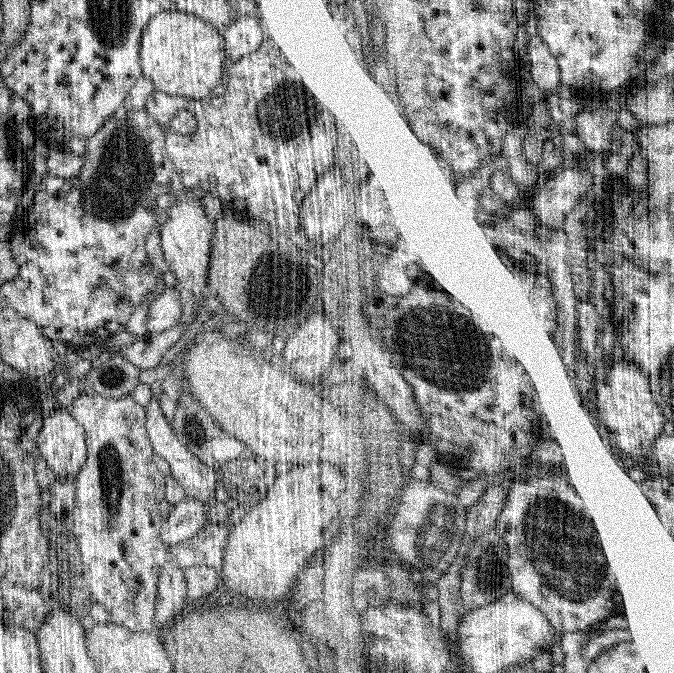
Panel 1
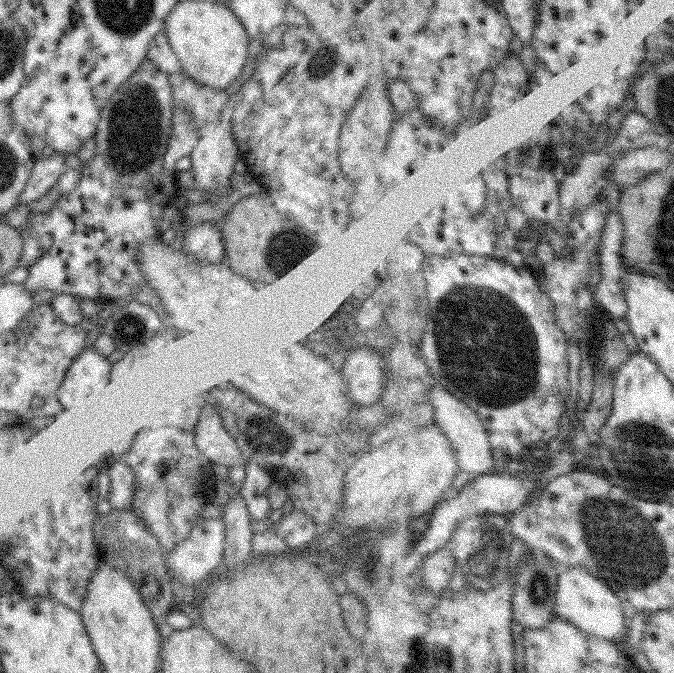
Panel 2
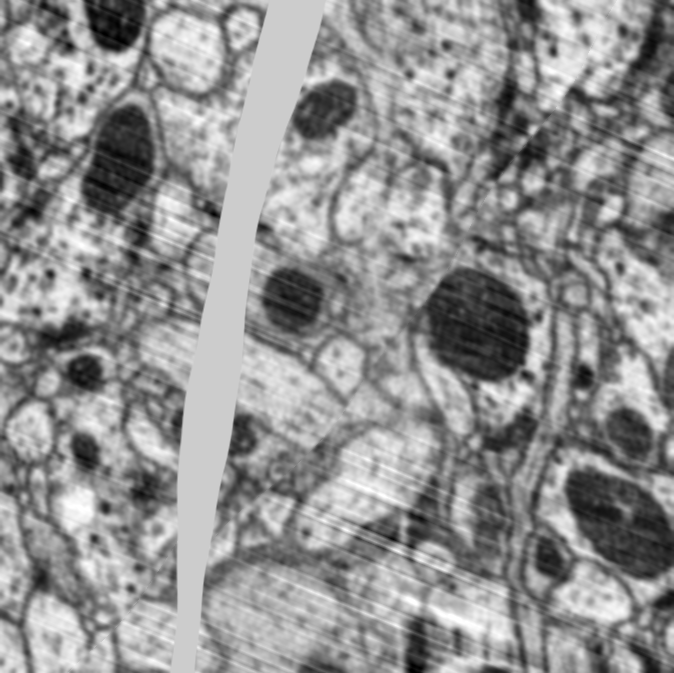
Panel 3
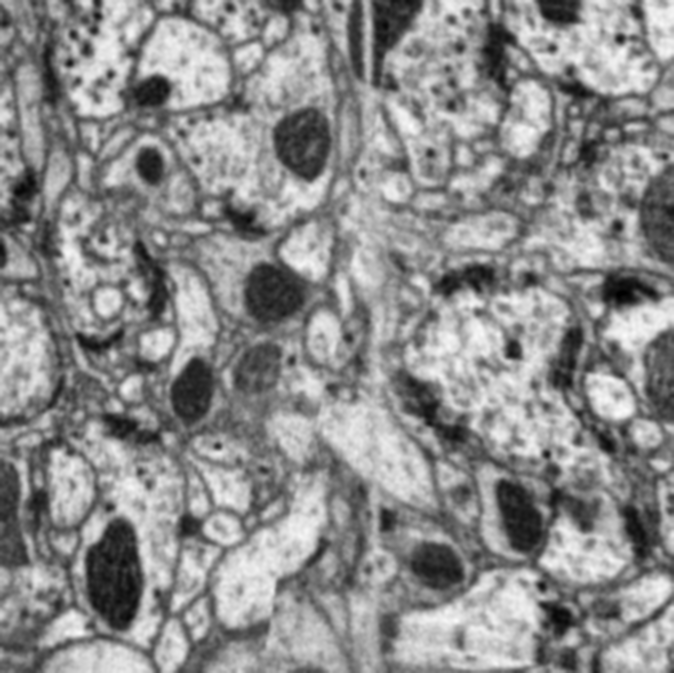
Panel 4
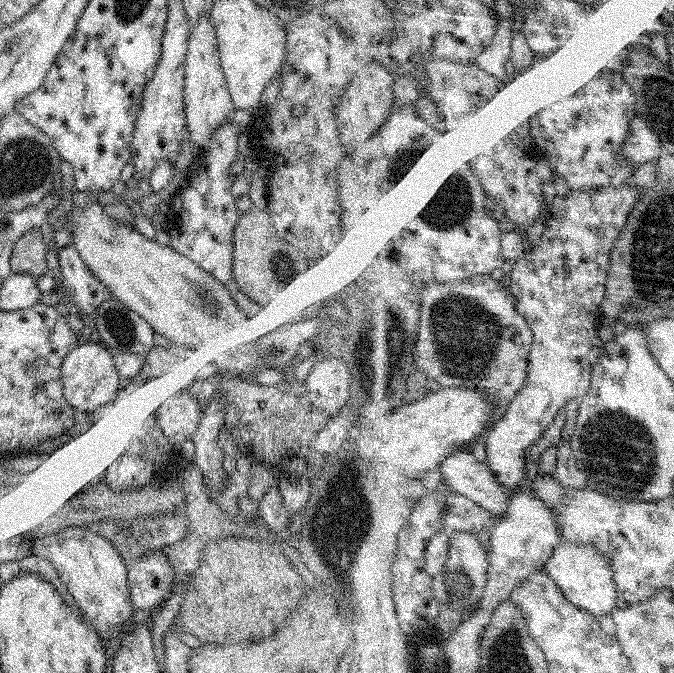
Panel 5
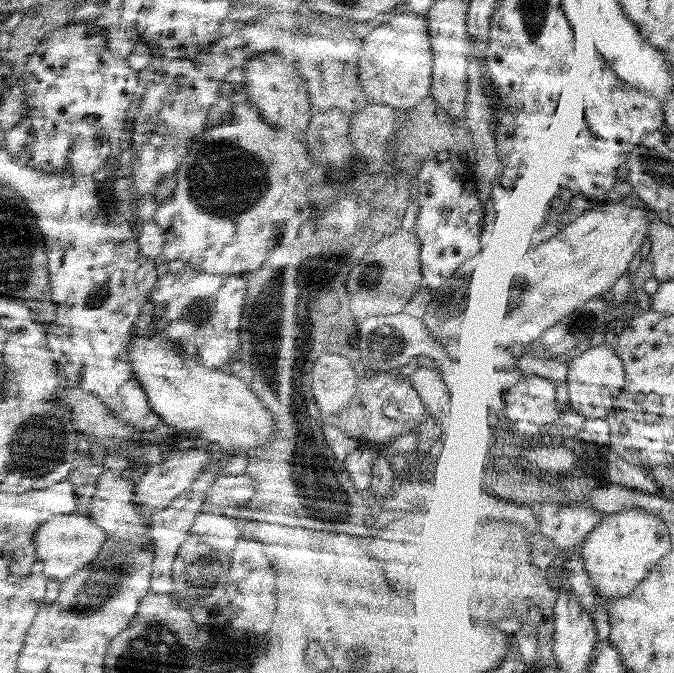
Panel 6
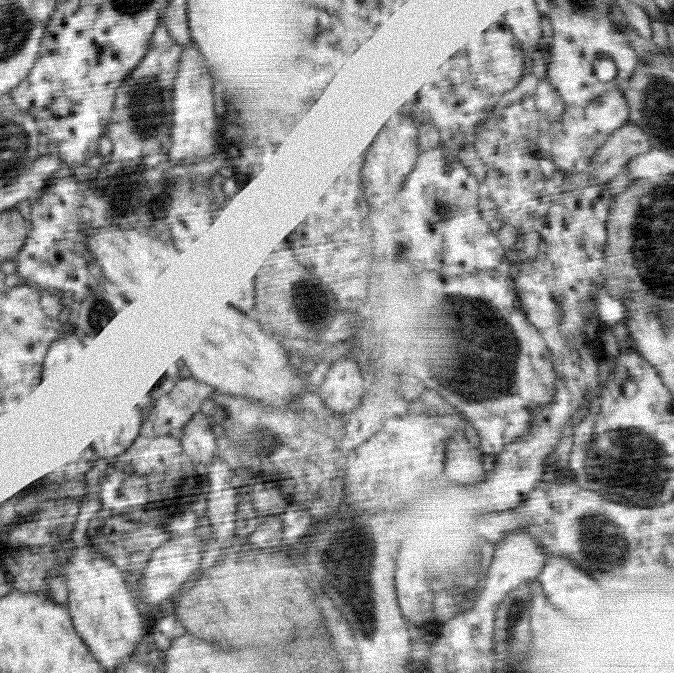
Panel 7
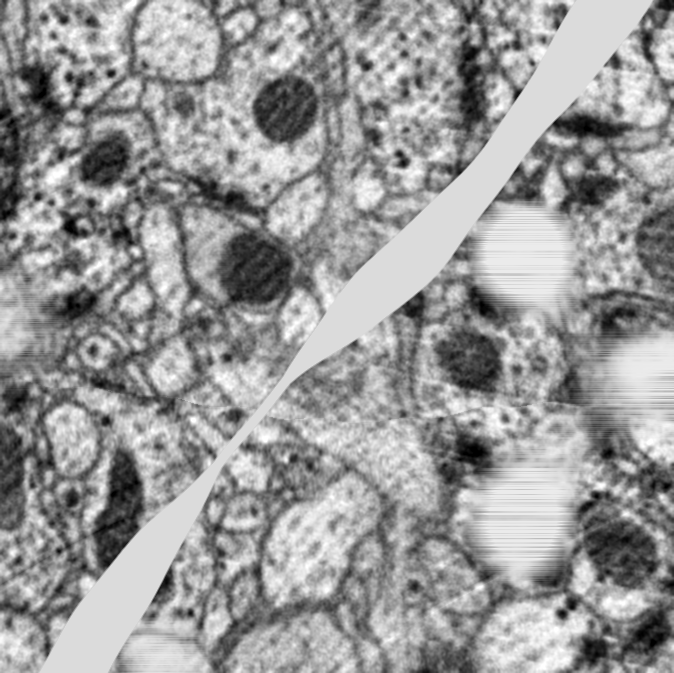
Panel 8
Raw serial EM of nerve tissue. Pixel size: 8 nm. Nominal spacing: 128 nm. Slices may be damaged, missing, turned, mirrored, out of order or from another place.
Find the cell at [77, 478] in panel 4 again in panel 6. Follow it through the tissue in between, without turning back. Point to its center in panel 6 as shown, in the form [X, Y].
[595, 378]

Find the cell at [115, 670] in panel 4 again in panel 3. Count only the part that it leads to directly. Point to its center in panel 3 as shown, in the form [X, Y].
[153, 638]

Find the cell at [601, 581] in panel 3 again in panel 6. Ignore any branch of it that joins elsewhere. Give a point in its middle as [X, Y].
[65, 543]

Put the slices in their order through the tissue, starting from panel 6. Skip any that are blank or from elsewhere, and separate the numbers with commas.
6, 5, 7, 2, 3, 1, 8, 4

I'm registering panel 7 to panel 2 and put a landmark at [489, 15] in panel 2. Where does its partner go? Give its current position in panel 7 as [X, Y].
[503, 60]

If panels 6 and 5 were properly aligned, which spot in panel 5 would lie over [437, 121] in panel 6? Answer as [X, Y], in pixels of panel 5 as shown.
[221, 108]

